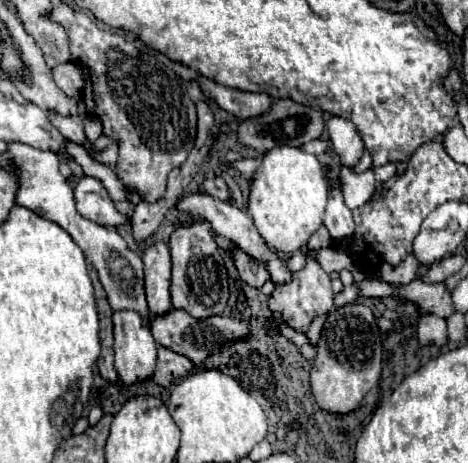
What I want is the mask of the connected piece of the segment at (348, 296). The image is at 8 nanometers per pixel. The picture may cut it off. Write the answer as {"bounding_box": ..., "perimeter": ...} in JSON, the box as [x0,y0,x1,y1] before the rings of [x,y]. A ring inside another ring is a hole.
{"bounding_box":[331,284,361,312],"perimeter":[[[351,284],[351,286],[345,286],[343,288],[343,292],[339,292],[339,294],[335,294],[335,304],[333,304],[333,308],[331,308],[331,312],[335,312],[337,308],[341,308],[341,306],[347,306],[347,304],[353,304],[357,298],[361,296],[361,290],[359,290],[359,286],[357,284]]]}

